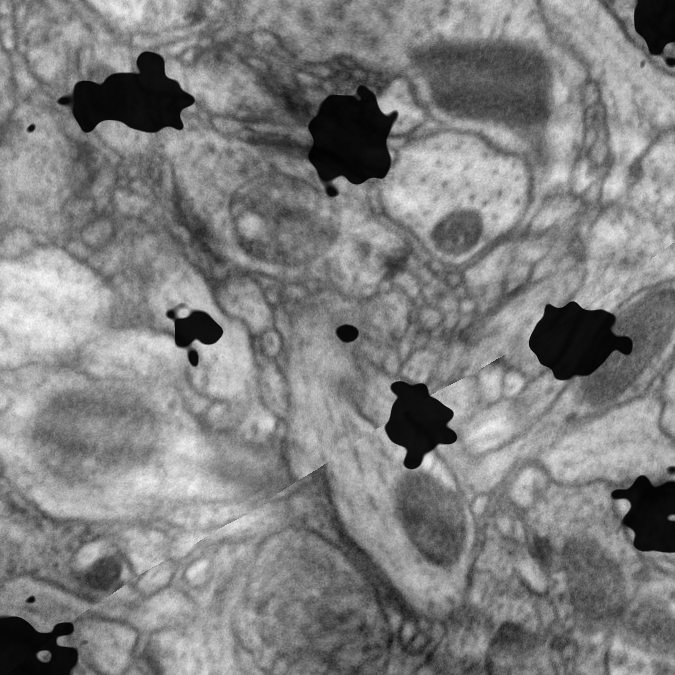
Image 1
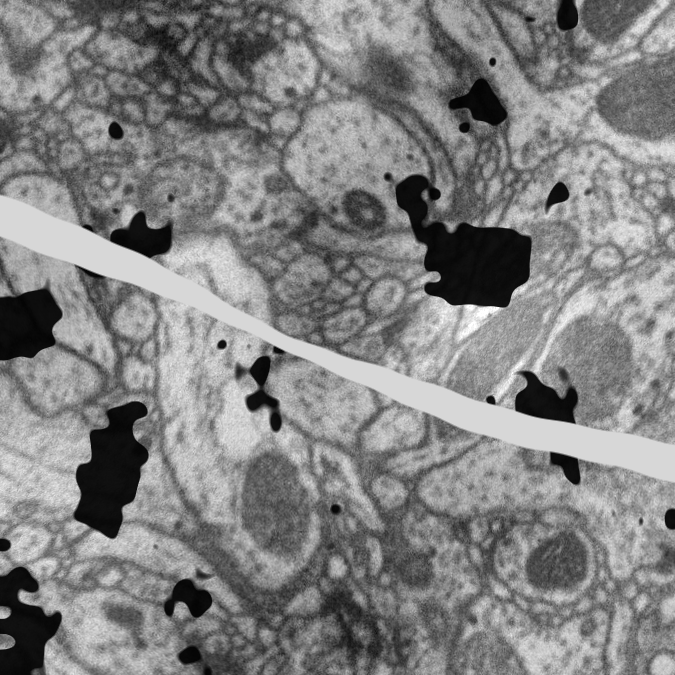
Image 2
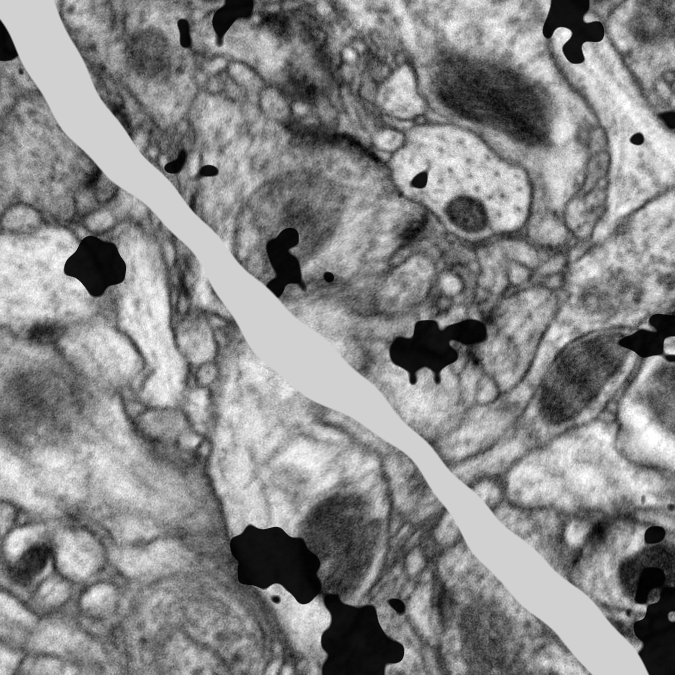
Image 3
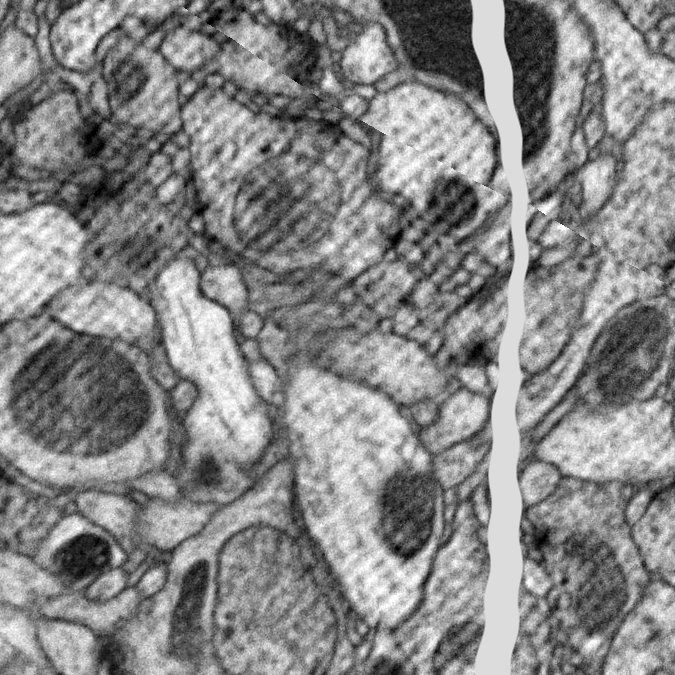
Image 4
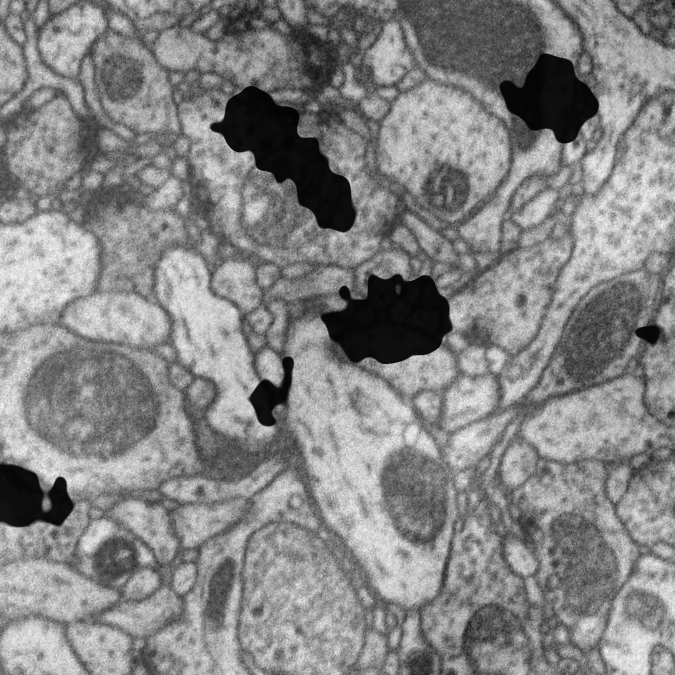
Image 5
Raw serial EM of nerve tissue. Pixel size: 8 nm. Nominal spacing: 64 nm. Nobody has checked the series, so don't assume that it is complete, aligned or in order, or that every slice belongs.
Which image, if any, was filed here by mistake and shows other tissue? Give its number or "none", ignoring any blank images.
none

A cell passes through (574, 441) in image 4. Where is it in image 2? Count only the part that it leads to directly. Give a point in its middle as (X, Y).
(656, 506)

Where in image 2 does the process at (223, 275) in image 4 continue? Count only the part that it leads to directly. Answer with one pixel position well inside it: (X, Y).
(132, 316)

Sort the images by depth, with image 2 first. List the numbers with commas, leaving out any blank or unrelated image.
2, 3, 1, 5, 4

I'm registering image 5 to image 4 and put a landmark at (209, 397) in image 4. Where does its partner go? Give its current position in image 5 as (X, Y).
(222, 395)

